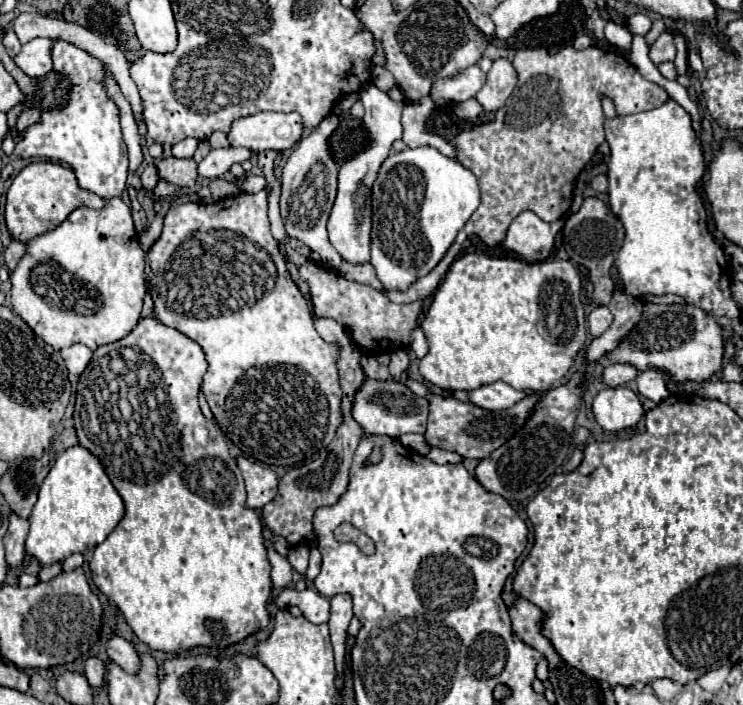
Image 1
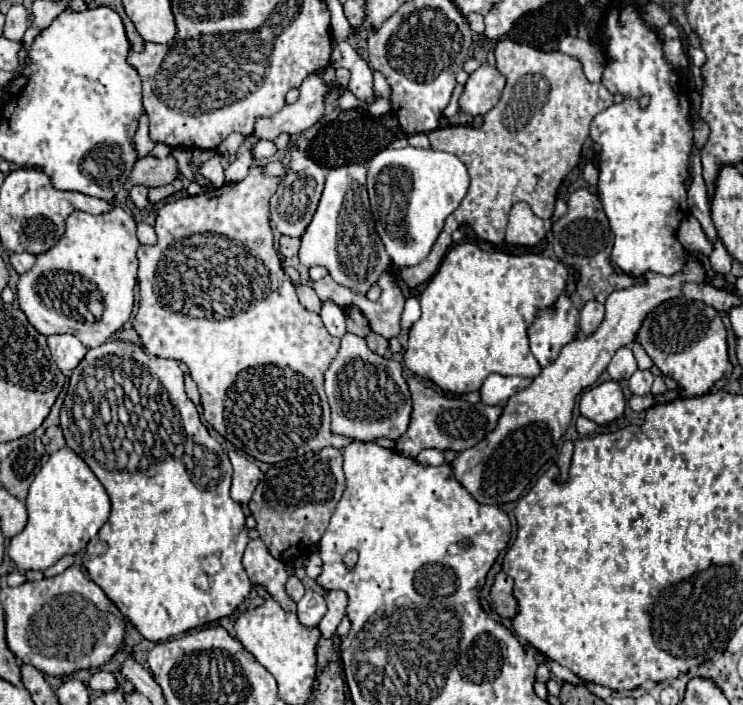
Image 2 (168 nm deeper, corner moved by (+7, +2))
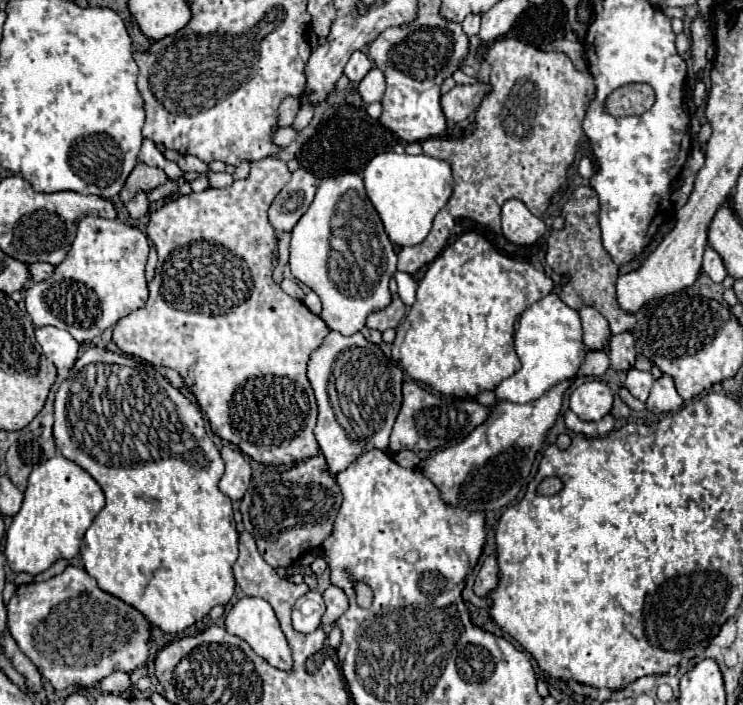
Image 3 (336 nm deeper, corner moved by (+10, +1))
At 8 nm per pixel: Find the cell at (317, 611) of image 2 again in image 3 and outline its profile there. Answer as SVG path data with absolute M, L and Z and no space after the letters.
M308 591L302 595L292 609L292 627L300 633L312 633L320 627L320 617L324 615L324 599L318 591Z

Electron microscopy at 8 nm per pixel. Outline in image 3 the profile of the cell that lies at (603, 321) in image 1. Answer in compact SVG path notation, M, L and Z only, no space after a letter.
M594 307L580 309L580 317L582 317L582 327L584 327L586 349L590 349L590 351L608 349L612 333L610 333L606 317L600 311L596 311Z

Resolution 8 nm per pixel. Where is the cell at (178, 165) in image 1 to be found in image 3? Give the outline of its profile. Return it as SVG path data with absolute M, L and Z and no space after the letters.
M138 163L138 165L134 167L134 171L130 173L130 177L126 179L126 185L122 187L120 199L122 199L124 203L128 203L140 189L142 189L144 193L148 193L148 191L156 189L158 185L162 185L162 183L166 183L166 181L168 181L168 177L166 177L166 173L164 173L162 169L150 167L150 165L146 165L146 163Z

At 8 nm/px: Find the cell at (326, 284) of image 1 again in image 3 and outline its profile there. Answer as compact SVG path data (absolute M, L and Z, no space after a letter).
M392 279L390 281L390 291L392 291L392 303L390 303L390 307L386 307L384 311L378 311L378 313L374 313L374 315L370 315L368 317L368 327L370 329L378 329L378 331L386 331L386 329L396 329L398 327L398 323L400 323L400 319L404 317L404 303L398 299L398 295L396 295L396 281Z

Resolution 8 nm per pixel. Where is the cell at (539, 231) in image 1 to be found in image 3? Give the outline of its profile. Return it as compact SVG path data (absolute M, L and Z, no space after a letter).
M508 199L502 205L502 233L516 245L532 245L546 233L546 225L522 201Z

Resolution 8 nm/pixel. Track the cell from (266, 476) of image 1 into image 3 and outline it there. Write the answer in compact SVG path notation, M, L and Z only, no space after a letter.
M224 445L220 449L220 453L226 463L226 471L224 471L218 487L232 501L240 501L250 485L250 475L252 475L250 463L242 457L242 453L238 449L234 449L230 445Z

